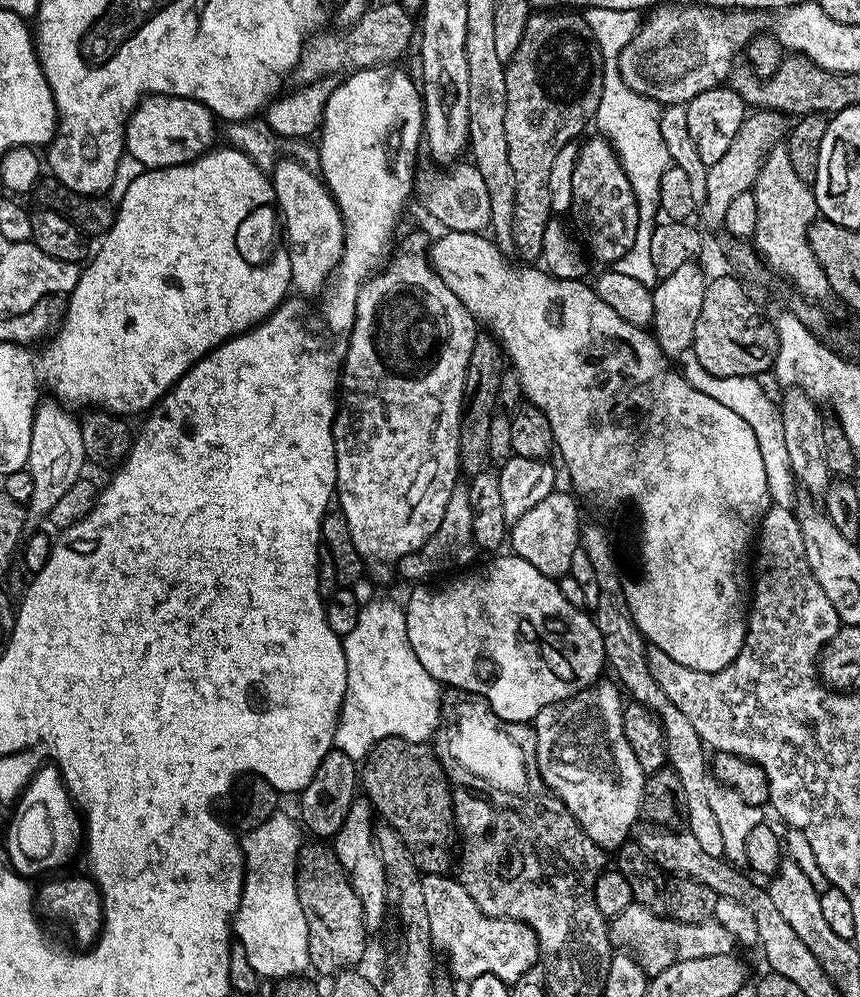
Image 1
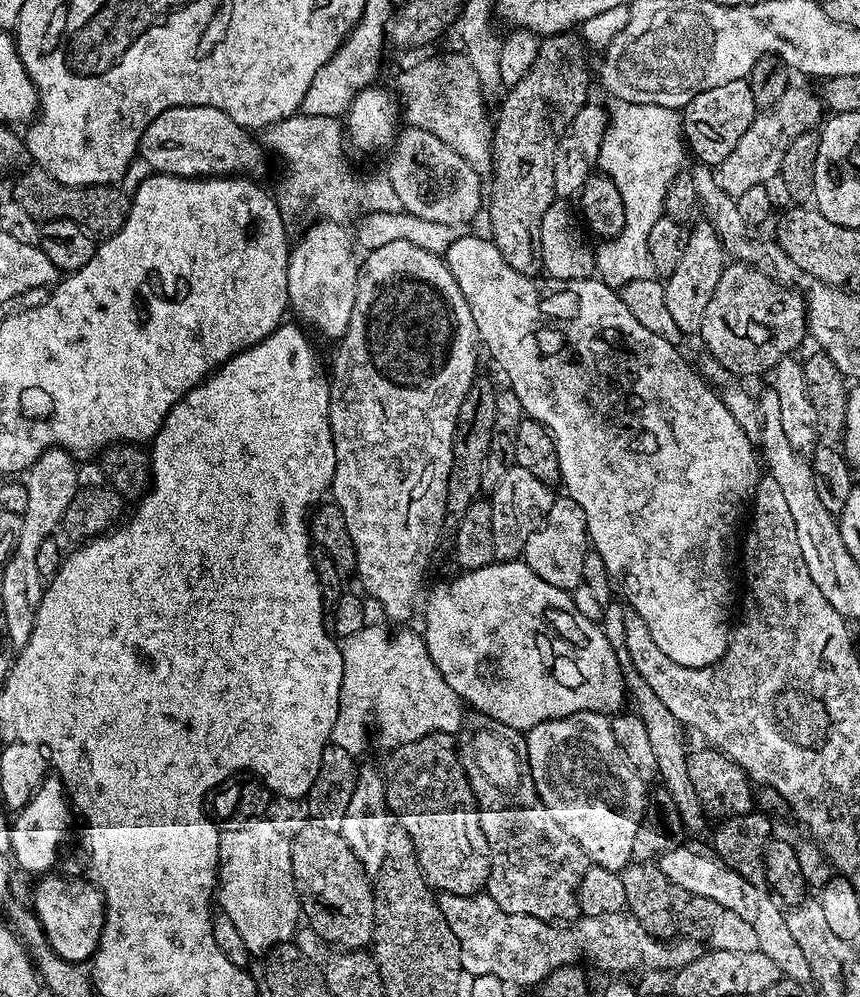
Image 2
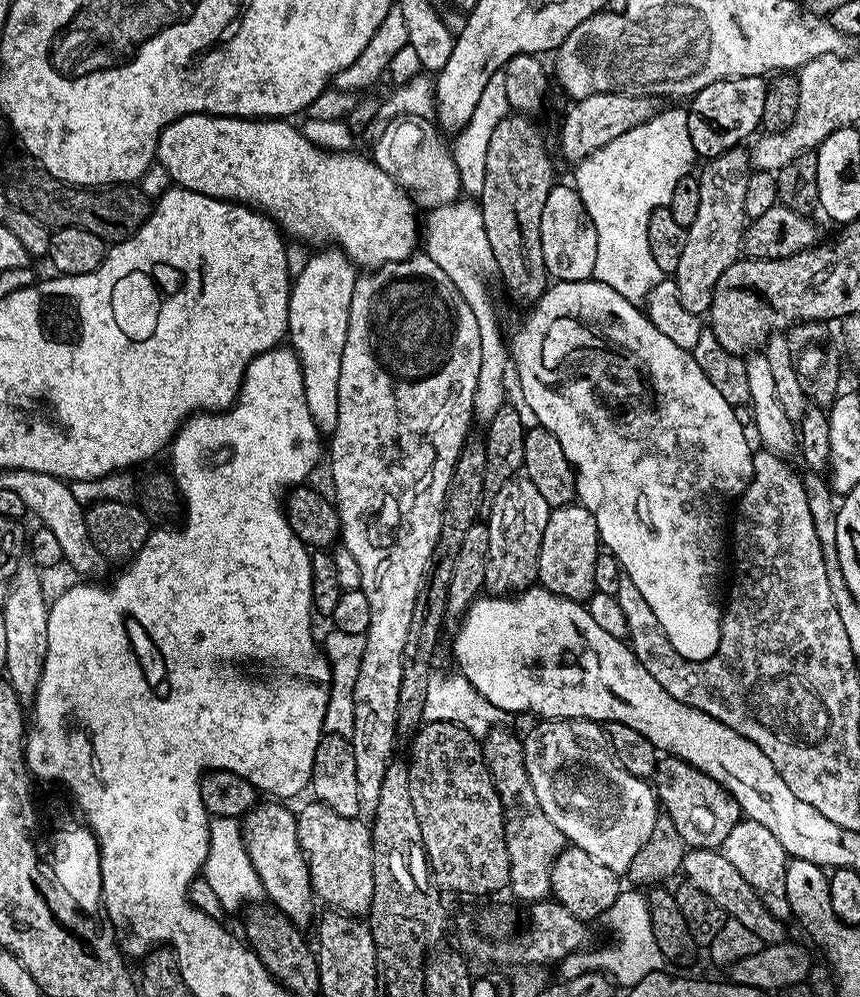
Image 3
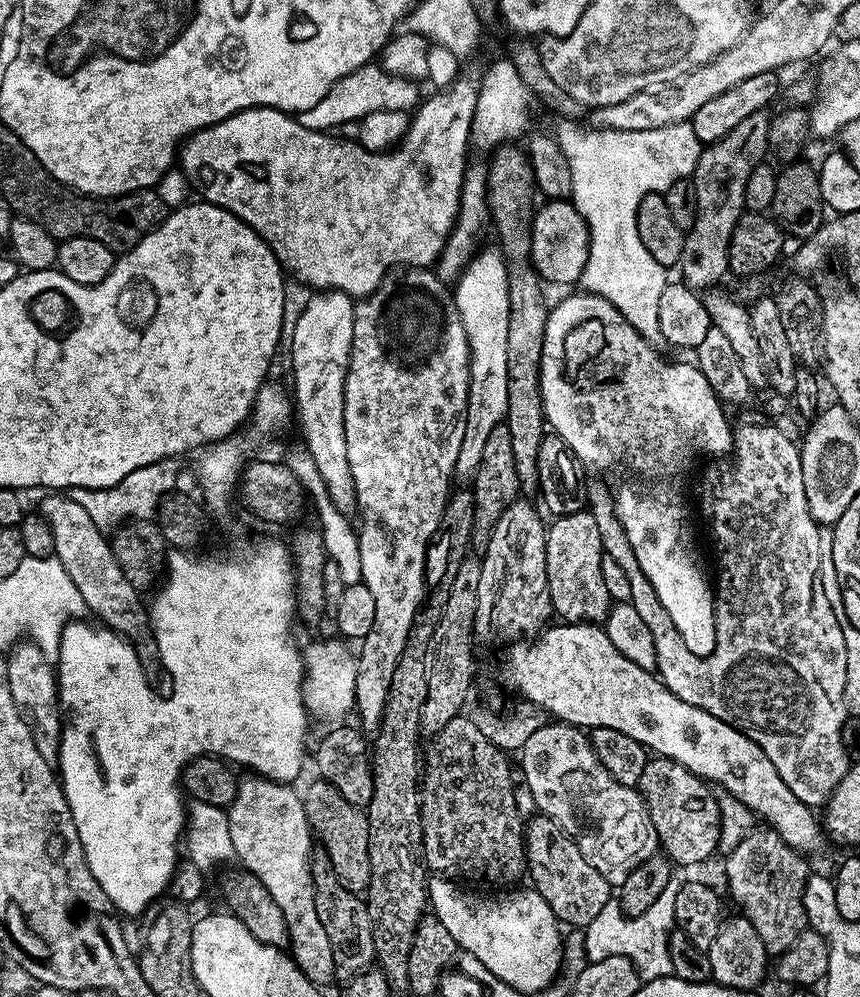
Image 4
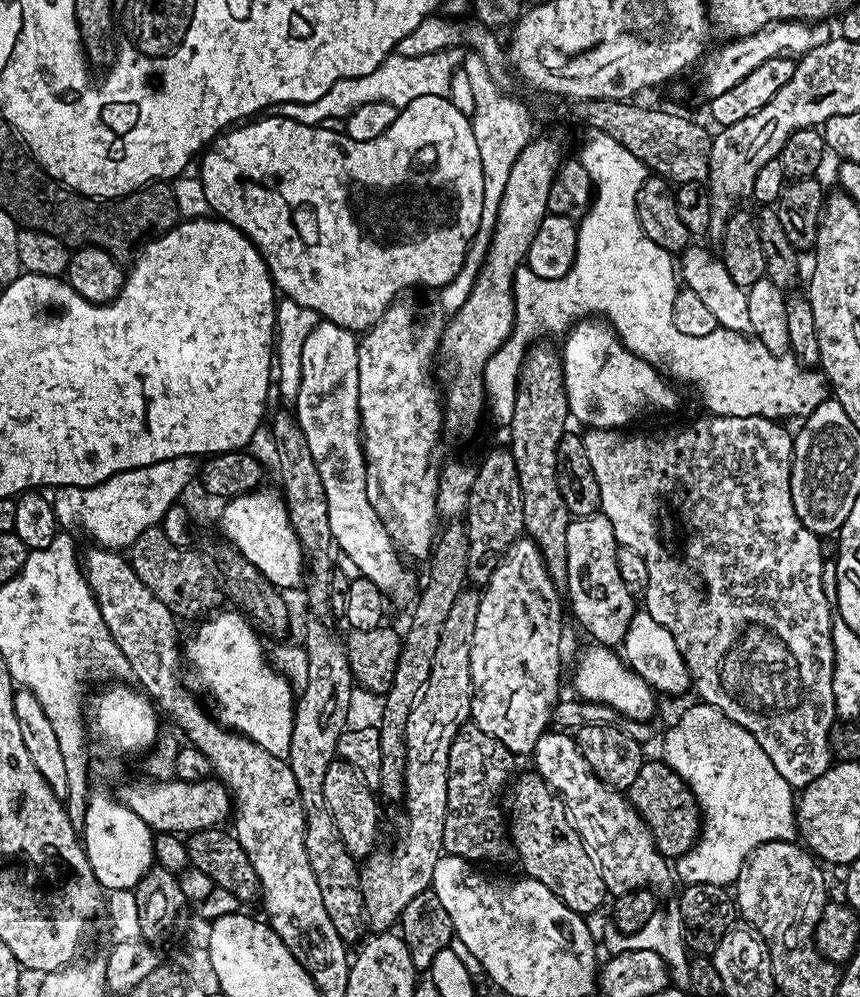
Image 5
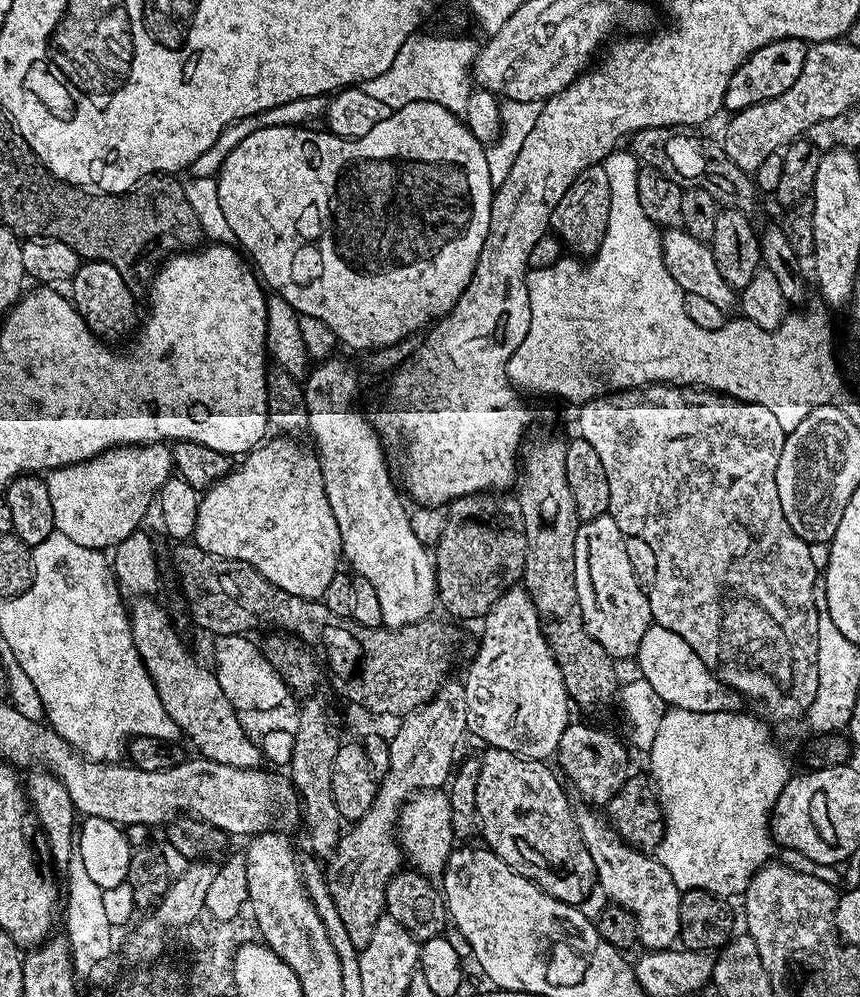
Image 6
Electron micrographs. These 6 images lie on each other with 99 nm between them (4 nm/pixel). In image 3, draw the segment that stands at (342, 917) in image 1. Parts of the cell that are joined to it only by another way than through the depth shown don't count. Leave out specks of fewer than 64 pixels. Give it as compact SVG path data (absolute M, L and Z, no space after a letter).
M319 802L311 803L299 809L296 829L300 848L308 860L315 899L325 900L329 909L346 916L363 917L371 913L374 898L371 827L363 819L343 816L338 810Z

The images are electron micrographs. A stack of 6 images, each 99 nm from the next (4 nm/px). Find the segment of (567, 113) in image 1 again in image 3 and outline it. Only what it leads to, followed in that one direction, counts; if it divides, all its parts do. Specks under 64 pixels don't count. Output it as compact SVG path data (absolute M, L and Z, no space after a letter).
M509 114L490 134L490 142L484 151L484 185L478 203L482 210L482 222L486 222L486 238L490 238L490 250L494 250L494 262L498 276L504 279L504 288L523 306L535 304L550 283L545 259L542 258L541 221L546 196L554 185L552 156L544 145L544 136L535 119L524 114Z

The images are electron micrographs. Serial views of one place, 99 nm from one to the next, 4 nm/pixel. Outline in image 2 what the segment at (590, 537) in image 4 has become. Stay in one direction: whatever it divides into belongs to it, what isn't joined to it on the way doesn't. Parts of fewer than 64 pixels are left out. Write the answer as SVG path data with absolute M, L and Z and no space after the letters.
M567 498L553 499L550 510L544 514L540 525L530 534L522 553L524 563L542 578L542 582L550 582L550 586L558 586L563 592L571 593L583 580L583 558L590 551L590 541L588 538L588 527L586 526L586 514L582 514L582 506L578 502Z

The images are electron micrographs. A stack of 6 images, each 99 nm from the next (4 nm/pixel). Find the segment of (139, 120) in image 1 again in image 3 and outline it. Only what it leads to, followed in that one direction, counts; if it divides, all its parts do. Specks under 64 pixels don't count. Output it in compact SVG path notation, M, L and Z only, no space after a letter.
M205 112L202 114L190 114L189 116L178 118L174 122L170 122L170 126L166 126L162 130L162 134L158 138L158 146L156 147L156 160L162 166L166 166L166 174L170 174L173 185L185 188L186 190L194 190L198 194L213 196L219 200L230 200L241 204L247 204L263 212L264 215L280 229L285 237L291 238L293 241L303 242L308 246L313 246L312 244L324 246L327 245L329 241L335 242L340 251L346 253L353 264L364 270L381 268L384 264L391 264L393 260L407 260L418 248L418 216L416 220L416 212L418 213L417 205L414 203L411 195L405 192L398 182L394 182L394 178L390 178L390 174L386 174L386 170L382 170L378 167L371 158L367 155L352 155L353 153L351 151L328 152L325 148L318 147L317 144L311 144L297 125L295 128L295 126L292 125L292 122L289 122L284 118L207 116Z

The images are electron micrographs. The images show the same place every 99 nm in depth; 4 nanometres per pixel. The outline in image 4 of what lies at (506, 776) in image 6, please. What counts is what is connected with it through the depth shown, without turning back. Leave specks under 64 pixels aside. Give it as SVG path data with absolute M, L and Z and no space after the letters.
M536 814L527 821L524 834L526 845L526 872L537 892L550 902L550 910L561 925L583 929L602 911L608 900L613 899L614 888L586 862L582 850L555 820L543 814Z

